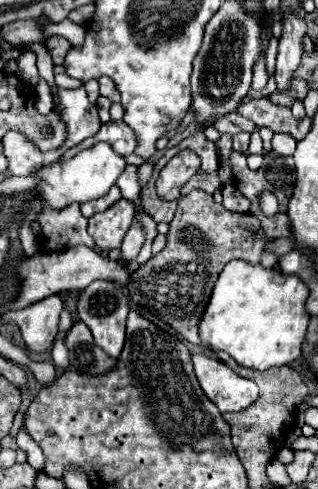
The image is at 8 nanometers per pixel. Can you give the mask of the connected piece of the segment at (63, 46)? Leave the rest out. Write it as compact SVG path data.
M54 35L54 37L50 37L44 45L48 47L48 51L50 51L54 63L56 63L56 65L62 65L62 63L64 63L64 55L70 51L70 43L68 43L68 39Z

